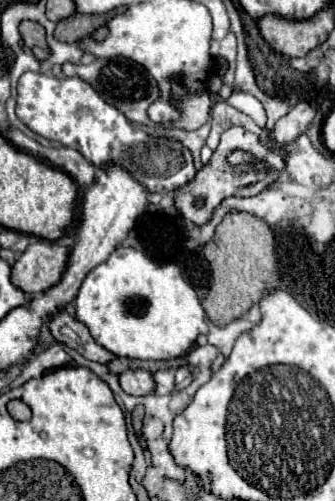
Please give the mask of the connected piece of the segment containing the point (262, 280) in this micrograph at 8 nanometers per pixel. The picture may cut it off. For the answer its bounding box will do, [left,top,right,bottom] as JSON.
[199,210,281,326]

